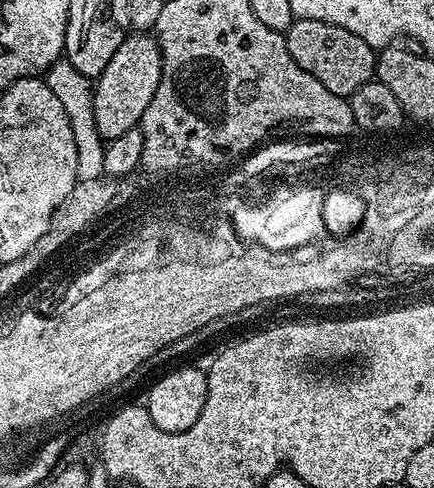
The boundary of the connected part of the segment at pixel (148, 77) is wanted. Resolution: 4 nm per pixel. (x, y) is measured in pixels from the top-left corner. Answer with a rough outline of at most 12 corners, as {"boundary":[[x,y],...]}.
{"boundary":[[126,35],[93,84],[99,135],[138,127],[159,90],[156,35]]}

